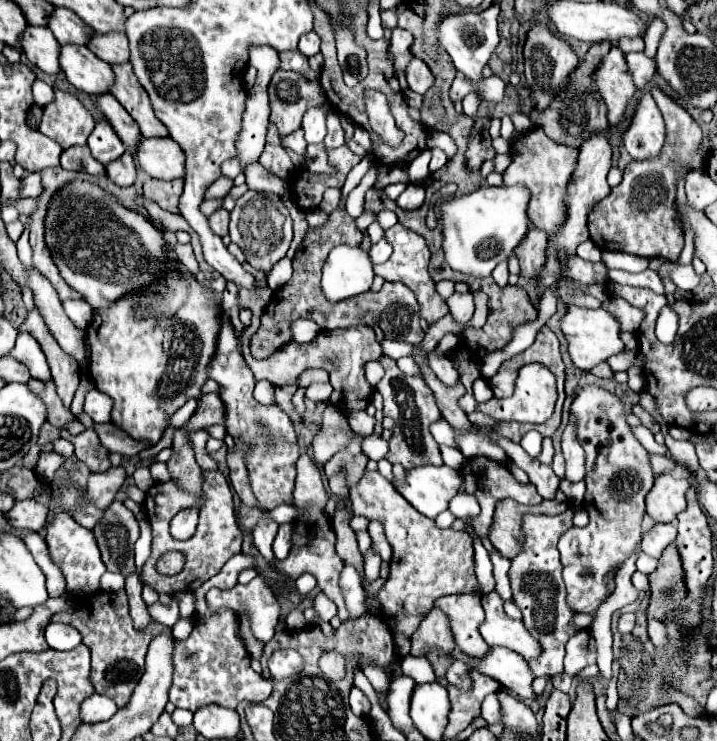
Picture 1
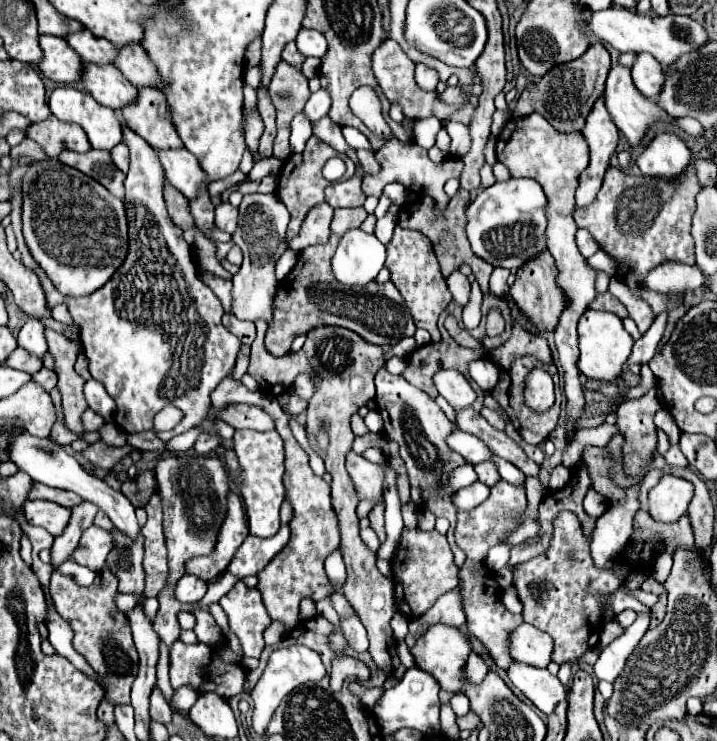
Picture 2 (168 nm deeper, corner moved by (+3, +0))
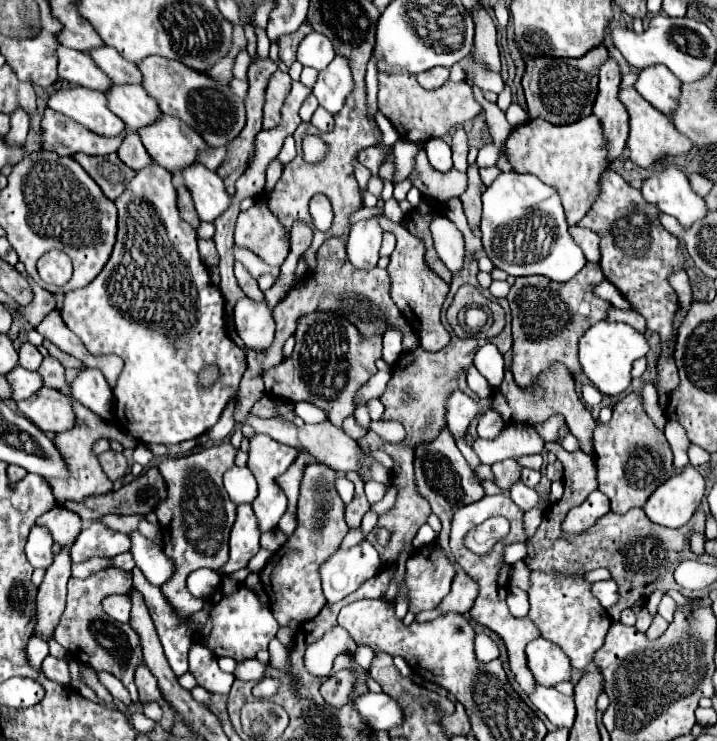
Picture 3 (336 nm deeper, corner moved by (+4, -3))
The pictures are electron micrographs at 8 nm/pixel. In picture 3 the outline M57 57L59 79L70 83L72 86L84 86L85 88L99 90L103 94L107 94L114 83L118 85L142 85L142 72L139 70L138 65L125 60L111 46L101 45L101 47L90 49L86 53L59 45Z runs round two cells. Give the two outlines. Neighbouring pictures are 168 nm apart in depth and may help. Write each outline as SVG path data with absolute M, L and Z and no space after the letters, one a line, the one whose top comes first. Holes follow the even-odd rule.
M59 45L57 57L59 79L72 86L84 86L107 94L114 84L109 76L97 67L89 53Z
M101 45L99 48L90 49L89 56L102 72L105 72L113 83L118 85L142 85L142 72L138 65L125 60L115 48Z

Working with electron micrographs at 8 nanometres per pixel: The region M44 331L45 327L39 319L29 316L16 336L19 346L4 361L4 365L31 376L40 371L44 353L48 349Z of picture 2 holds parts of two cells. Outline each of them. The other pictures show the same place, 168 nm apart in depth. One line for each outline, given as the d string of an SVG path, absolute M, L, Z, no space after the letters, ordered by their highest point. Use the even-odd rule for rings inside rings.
M29 316L16 336L19 347L43 360L48 349L44 331L45 327L39 319Z
M16 347L14 351L8 356L7 360L4 361L6 367L11 369L16 369L17 371L24 371L24 373L29 373L31 376L36 374L40 369L42 369L42 360L39 360L36 355L21 349L21 347Z

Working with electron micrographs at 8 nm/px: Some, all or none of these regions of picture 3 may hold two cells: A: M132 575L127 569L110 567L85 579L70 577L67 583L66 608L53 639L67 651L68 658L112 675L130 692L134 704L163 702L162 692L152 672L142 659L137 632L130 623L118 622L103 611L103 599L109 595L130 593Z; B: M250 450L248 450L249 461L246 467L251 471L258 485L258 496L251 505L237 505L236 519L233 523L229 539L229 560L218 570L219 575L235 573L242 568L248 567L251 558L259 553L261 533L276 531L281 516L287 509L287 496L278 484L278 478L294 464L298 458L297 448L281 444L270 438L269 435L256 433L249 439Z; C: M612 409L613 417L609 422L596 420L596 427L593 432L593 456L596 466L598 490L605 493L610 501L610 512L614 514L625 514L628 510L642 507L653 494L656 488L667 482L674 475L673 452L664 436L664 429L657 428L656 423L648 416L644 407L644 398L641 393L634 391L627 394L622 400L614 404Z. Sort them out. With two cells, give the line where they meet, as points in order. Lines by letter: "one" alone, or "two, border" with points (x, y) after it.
A: two, border (144, 661), (133, 673), (133, 681), (140, 701)
B: two, border (251, 505), (251, 509), (256, 517), (257, 526), (261, 532)
C: one

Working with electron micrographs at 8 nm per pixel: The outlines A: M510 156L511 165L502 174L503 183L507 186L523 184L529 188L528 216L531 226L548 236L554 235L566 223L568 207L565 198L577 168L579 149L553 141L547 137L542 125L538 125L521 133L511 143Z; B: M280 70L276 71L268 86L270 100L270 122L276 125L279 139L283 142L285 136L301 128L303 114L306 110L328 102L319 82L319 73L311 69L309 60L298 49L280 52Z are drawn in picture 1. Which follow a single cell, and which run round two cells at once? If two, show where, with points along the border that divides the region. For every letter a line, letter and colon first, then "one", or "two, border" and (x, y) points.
A: one
B: two, border (280, 70), (290, 69), (309, 79), (317, 80)

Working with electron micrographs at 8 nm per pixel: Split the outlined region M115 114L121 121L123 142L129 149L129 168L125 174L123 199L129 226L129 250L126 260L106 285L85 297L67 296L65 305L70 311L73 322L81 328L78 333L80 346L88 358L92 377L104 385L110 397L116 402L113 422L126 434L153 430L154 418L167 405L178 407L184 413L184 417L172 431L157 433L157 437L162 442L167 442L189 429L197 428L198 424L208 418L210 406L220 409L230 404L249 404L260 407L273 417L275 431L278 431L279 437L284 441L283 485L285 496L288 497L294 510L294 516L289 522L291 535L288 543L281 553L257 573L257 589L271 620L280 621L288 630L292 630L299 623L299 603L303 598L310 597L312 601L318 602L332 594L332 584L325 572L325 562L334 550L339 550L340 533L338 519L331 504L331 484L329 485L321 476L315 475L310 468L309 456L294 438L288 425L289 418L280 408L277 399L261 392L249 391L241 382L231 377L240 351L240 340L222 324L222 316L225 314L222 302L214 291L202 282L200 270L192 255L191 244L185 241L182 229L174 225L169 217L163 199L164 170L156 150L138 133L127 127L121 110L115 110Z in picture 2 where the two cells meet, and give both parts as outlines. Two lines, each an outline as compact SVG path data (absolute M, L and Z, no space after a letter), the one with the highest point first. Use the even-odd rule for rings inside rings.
M115 110L121 121L123 142L129 149L129 168L125 174L125 198L129 250L117 273L102 288L85 297L65 298L73 322L81 328L78 336L89 361L94 380L102 383L116 402L113 422L126 434L154 429L154 418L167 405L178 407L184 417L174 429L158 432L162 442L197 428L209 416L211 393L220 381L231 376L240 351L240 340L222 324L225 314L222 302L200 278L191 244L183 238L182 229L171 220L163 199L164 170L156 150L135 131L127 127L121 110Z
M231 376L226 377L225 380L220 381L219 385L214 392L211 393L211 406L217 407L217 409L224 408L230 404L249 404L260 407L266 414L270 414L273 417L275 424L275 431L278 431L279 437L282 437L284 441L285 459L284 459L284 474L283 485L285 489L285 496L288 497L290 505L292 505L293 517L289 523L289 530L291 535L288 543L278 553L264 569L257 573L258 585L257 589L261 594L263 605L267 609L271 620L280 621L286 625L288 630L292 630L299 623L299 603L303 598L310 597L312 601L318 602L321 599L331 596L331 582L328 580L328 576L325 572L326 558L330 556L334 550L339 550L340 546L340 533L338 528L338 519L334 508L331 504L331 484L327 483L314 474L314 471L310 468L308 462L308 454L300 447L298 441L294 438L290 426L288 425L289 418L286 413L280 408L276 398L272 398L269 395L264 395L261 392L252 392L247 389L241 382L235 381Z

